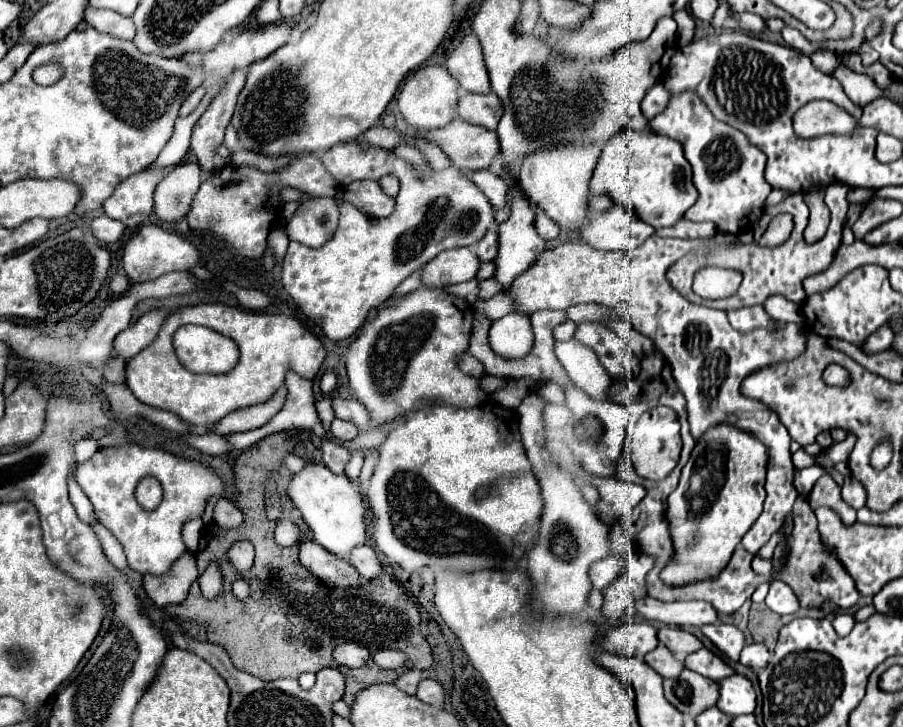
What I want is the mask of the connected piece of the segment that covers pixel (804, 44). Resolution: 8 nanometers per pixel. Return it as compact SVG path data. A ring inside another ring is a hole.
M785 27L785 29L781 31L781 35L783 35L783 39L785 39L785 43L787 43L789 47L795 47L797 51L801 51L801 53L805 53L805 55L811 55L811 53L815 51L815 43L807 41L807 39L801 35L801 31L797 31L797 29L793 29L793 27Z

